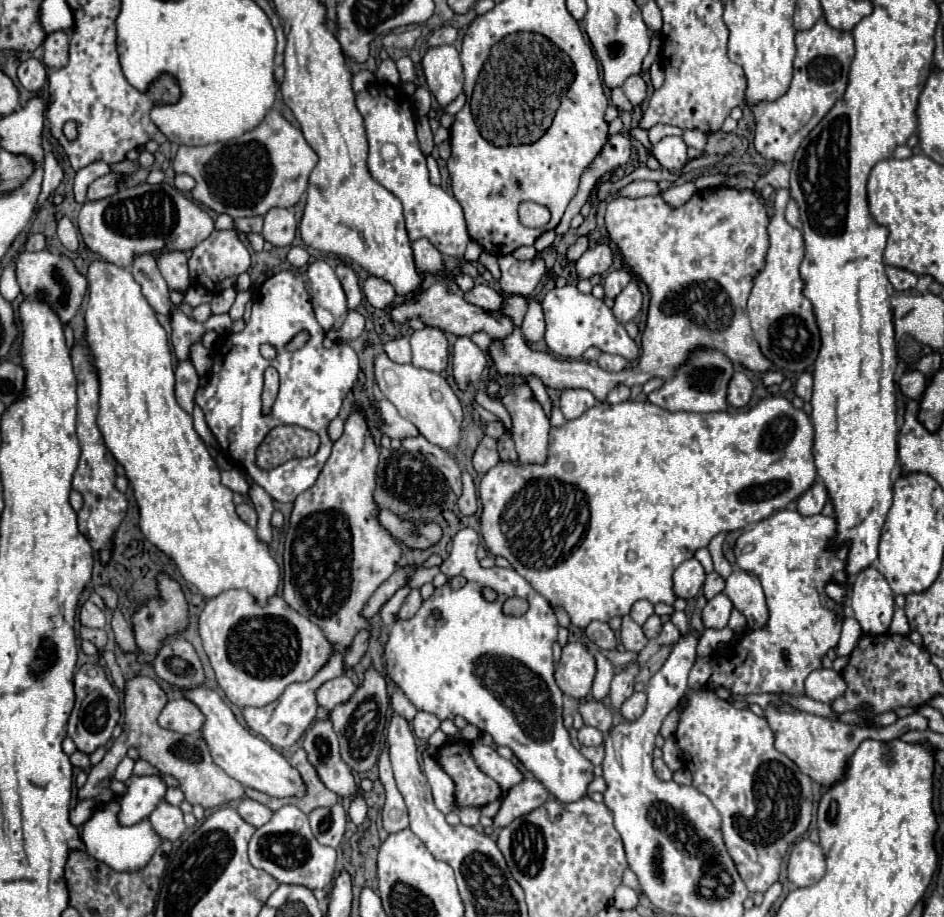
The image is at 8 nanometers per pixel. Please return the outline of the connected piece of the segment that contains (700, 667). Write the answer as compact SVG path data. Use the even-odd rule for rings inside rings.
M779 510L769 518L747 528L735 542L733 552L737 558L737 566L751 576L757 576L769 606L769 622L765 630L751 630L742 635L737 646L729 652L729 662L719 662L719 656L699 658L689 672L689 688L691 690L715 690L717 686L725 686L733 694L803 694L803 682L807 674L821 668L821 656L827 654L829 648L835 648L841 634L843 624L843 606L827 598L825 584L827 582L845 582L845 558L847 546L839 550L827 550L825 546L835 536L835 518L827 518L823 514L801 516L797 510Z

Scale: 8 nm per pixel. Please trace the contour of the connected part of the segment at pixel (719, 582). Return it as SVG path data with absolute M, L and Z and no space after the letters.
M715 571L707 574L704 582L704 596L707 600L712 599L721 593L725 588L725 580L721 578Z

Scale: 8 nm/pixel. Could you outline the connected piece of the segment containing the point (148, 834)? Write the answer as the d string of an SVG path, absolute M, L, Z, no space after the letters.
M111 800L105 806L97 808L95 814L83 824L81 840L85 844L85 852L91 858L107 864L115 872L135 872L151 860L151 856L155 854L155 850L159 848L163 838L153 830L153 826L147 818L133 826L121 826L117 816L119 816L119 800Z

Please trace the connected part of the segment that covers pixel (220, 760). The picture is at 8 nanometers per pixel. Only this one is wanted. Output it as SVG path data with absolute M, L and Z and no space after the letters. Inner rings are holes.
M199 686L195 690L185 690L185 696L195 702L201 712L205 714L205 726L201 730L205 742L211 746L211 756L215 758L215 764L221 766L231 778L239 780L243 786L255 788L259 792L265 792L275 798L287 798L295 796L301 798L307 790L301 774L297 768L289 764L289 760L277 752L269 742L265 742L261 736L249 732L245 726L241 726L231 712L231 708L221 700L221 696L205 686Z

